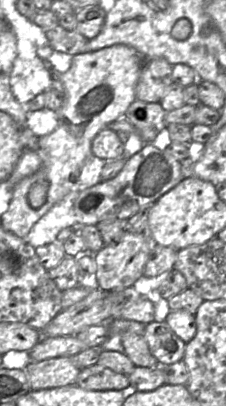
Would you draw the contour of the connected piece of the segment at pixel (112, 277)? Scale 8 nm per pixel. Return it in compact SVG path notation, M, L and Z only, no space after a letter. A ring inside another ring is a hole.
M125 231L119 243L103 246L93 254L99 288L121 292L137 281L143 285L143 272L153 245L147 235Z

